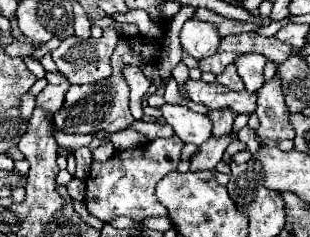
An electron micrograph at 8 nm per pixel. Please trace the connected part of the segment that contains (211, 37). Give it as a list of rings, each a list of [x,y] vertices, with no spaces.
[[[188,19],[180,31],[182,51],[194,59],[204,59],[216,53],[220,45],[220,35],[212,23],[202,23],[196,19]]]

